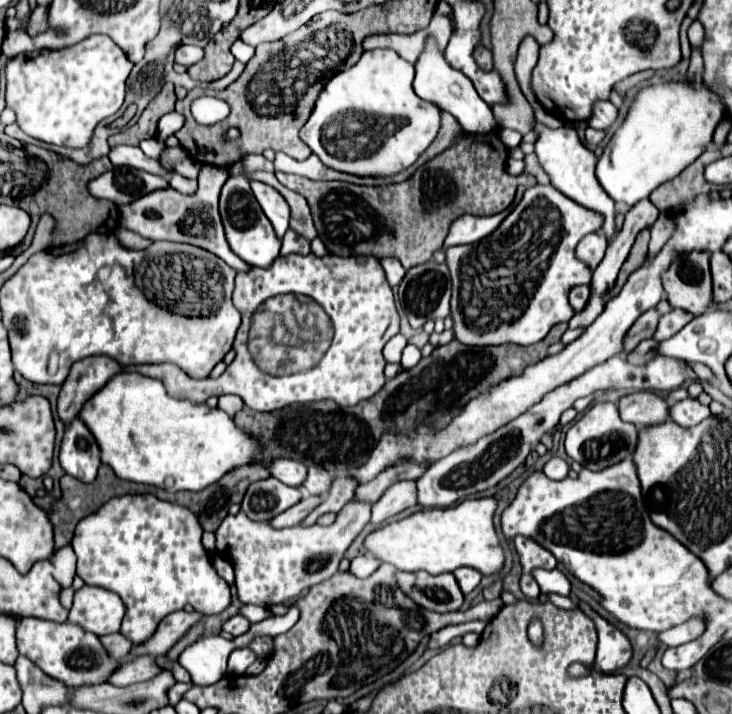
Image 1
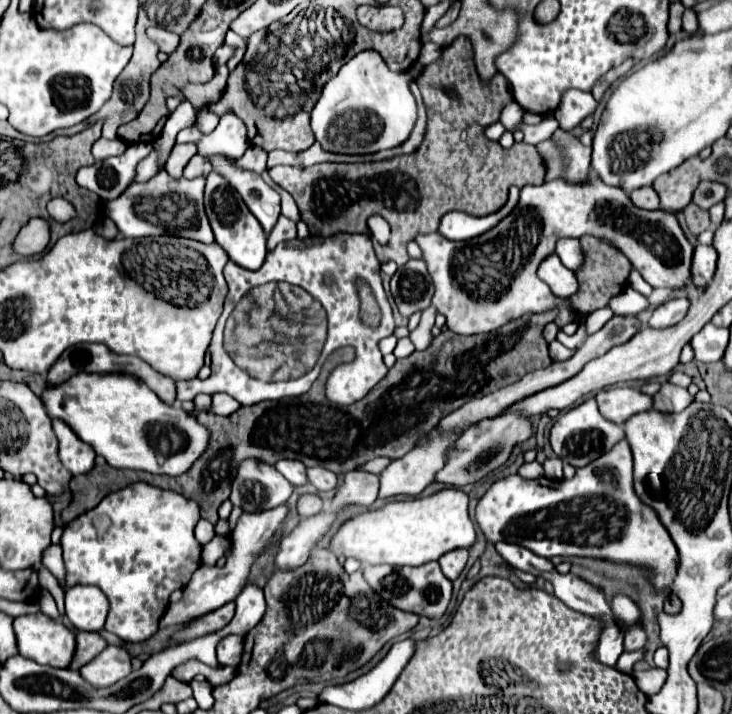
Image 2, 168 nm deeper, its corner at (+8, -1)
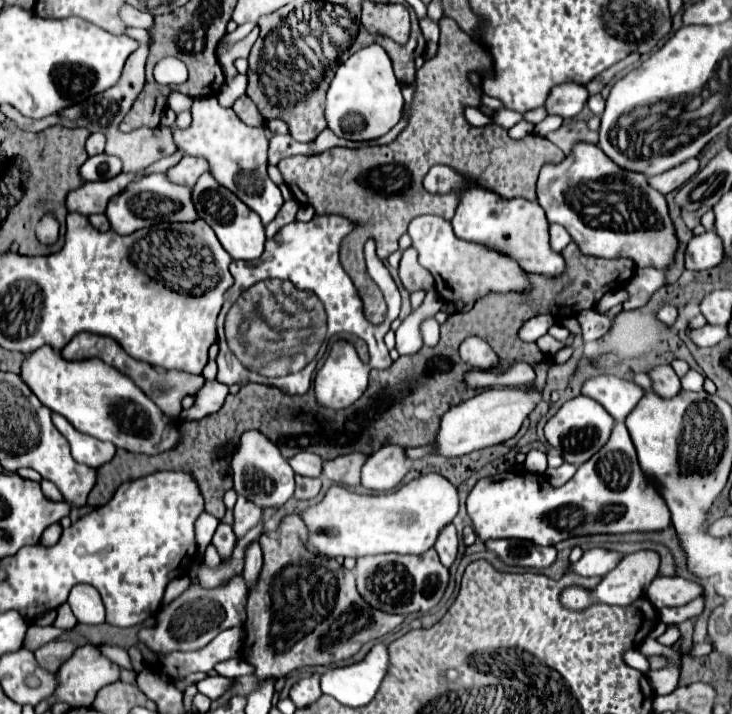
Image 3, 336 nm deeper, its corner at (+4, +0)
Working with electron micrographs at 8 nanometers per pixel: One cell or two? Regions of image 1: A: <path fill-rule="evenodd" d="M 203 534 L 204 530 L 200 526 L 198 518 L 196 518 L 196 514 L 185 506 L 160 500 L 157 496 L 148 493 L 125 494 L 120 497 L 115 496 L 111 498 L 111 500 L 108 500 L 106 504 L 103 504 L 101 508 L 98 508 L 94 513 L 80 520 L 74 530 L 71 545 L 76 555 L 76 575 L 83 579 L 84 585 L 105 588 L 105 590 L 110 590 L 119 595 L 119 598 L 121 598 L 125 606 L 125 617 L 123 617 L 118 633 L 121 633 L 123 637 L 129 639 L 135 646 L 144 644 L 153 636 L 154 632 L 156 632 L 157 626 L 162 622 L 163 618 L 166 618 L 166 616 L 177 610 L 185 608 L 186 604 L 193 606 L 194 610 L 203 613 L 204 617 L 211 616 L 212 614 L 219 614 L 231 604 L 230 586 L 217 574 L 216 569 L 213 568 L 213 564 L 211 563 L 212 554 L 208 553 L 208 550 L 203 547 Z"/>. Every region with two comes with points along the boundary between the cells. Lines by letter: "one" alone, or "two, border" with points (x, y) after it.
A: one

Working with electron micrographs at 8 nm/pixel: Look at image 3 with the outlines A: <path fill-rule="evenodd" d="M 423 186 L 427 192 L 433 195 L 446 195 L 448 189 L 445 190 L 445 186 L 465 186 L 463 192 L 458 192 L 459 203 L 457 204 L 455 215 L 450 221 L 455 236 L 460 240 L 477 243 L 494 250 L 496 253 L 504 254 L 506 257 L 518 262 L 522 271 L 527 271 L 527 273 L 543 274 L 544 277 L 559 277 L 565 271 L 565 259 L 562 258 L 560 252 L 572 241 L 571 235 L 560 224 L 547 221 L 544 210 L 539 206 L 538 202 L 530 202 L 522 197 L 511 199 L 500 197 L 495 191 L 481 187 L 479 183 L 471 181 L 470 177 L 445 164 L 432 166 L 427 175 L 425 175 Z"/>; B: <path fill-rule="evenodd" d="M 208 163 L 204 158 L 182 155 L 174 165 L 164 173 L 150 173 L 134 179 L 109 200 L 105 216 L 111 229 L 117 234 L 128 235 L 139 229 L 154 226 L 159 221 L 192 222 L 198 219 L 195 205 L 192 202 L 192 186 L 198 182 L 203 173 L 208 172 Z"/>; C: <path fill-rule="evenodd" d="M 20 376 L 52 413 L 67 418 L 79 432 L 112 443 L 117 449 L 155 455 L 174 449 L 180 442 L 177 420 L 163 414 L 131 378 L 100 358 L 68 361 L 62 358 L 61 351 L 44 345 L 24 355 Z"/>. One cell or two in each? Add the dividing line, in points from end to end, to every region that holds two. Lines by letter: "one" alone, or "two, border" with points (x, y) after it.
A: two, border (550, 223), (548, 226), (549, 245), (559, 253)
B: two, border (164, 172), (171, 181), (191, 187)
C: one

